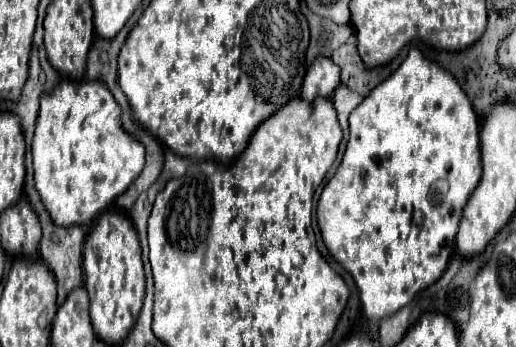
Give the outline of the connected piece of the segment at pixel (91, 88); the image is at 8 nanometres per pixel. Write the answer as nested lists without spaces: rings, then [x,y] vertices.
[[[62,80],[54,92],[40,100],[40,116],[32,144],[34,180],[36,190],[58,226],[90,226],[94,216],[100,216],[128,186],[138,178],[144,168],[144,146],[120,128],[120,106],[112,92],[98,80]]]

